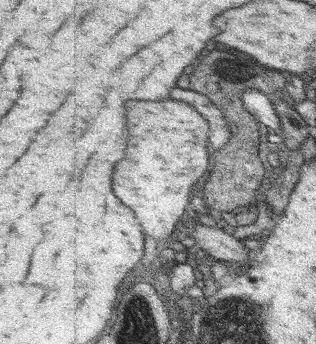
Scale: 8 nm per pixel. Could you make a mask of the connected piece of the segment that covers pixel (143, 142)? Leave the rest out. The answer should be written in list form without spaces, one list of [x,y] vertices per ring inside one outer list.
[[[127,101],[127,125],[131,131],[129,151],[127,157],[117,165],[115,195],[125,205],[131,205],[131,209],[135,209],[135,215],[139,217],[139,223],[143,225],[147,235],[155,240],[168,241],[187,211],[193,187],[209,169],[207,121],[201,117],[199,109],[193,109],[191,105],[181,101]]]

